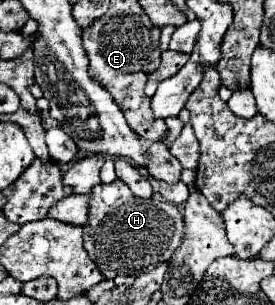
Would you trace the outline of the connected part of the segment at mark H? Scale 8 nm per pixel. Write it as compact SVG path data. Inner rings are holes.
M114 180L112 184L98 184L98 186L94 186L94 190L90 192L88 222L86 222L86 226L84 226L84 248L86 248L86 252L90 254L90 258L94 260L94 264L98 266L98 270L102 272L104 278L116 278L118 274L122 274L122 276L128 276L128 274L138 276L138 274L142 274L142 272L148 272L148 270L156 268L156 266L162 264L162 262L168 262L170 256L174 254L174 250L178 248L178 244L182 242L182 236L184 236L184 222L182 222L182 214L178 212L178 208L176 208L174 204L170 204L170 202L166 202L166 200L156 200L156 198L142 200L142 198L136 198L136 196L130 192L130 188L128 188L122 180Z

